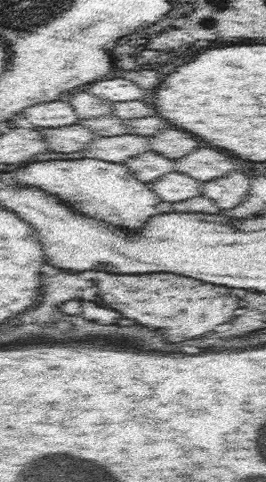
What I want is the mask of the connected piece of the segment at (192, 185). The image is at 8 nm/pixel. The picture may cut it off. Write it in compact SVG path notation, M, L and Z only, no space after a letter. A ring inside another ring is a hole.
M172 171L155 179L152 186L160 201L174 204L201 195L203 184L203 181L190 175Z

